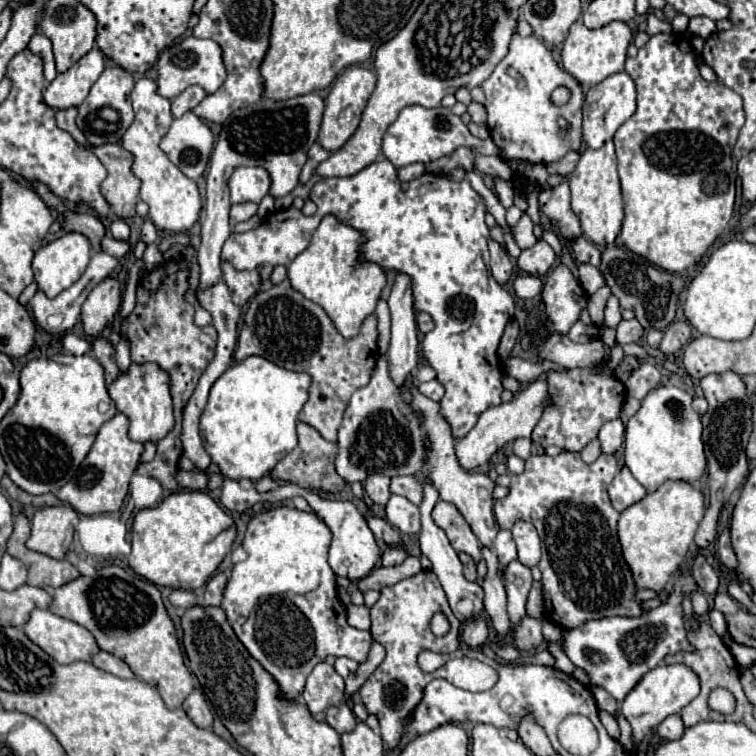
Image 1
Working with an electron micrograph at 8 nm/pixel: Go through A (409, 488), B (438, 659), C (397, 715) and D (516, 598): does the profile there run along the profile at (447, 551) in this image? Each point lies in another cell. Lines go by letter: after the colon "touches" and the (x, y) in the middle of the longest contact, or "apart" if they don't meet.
A: touches (422, 489)
B: apart
C: touches (446, 596)
D: apart

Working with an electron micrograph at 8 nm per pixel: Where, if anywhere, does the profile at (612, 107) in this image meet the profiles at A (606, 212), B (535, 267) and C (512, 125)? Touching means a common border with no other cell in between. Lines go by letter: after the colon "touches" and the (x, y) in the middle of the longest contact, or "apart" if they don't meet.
A: touches (599, 147)
B: apart
C: touches (582, 116)

